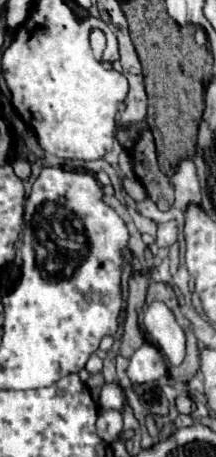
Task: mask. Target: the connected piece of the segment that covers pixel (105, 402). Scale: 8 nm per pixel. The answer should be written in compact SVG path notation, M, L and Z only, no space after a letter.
M105 383L103 391L101 391L101 397L99 397L101 409L117 409L117 411L121 411L123 403L125 403L123 389L117 383Z

